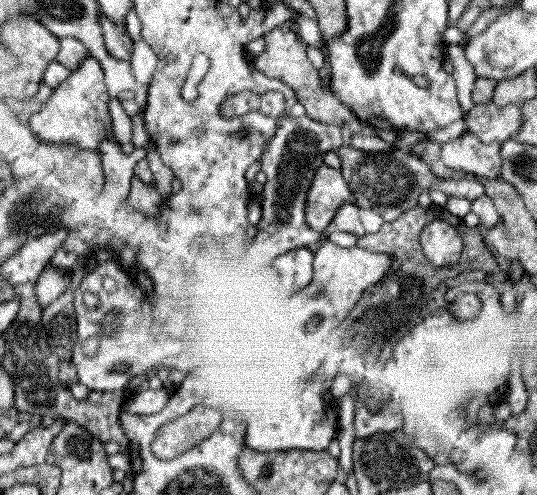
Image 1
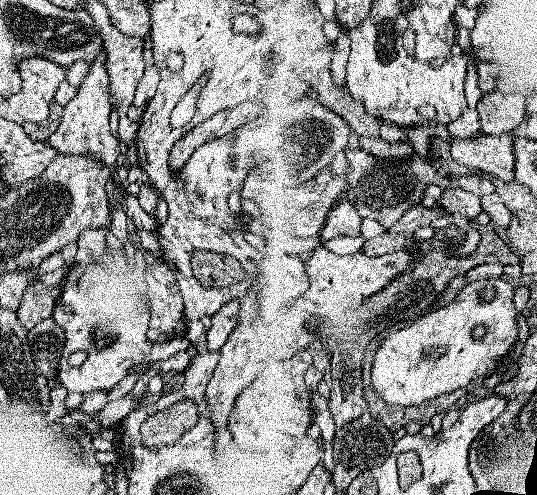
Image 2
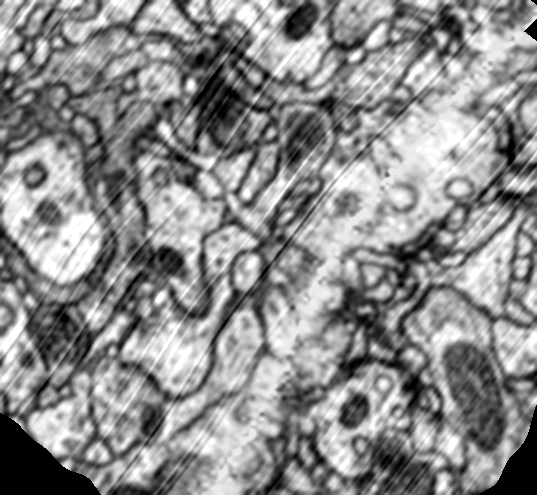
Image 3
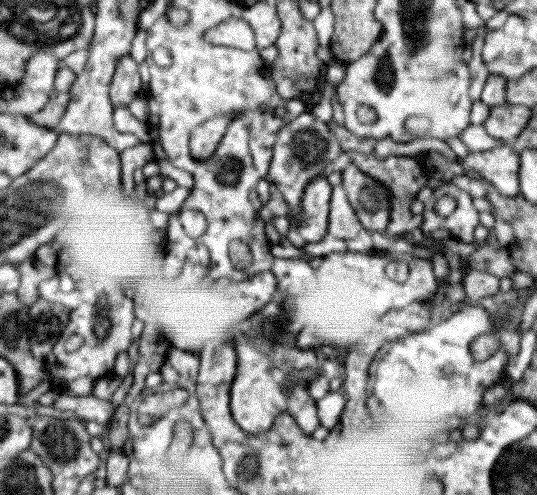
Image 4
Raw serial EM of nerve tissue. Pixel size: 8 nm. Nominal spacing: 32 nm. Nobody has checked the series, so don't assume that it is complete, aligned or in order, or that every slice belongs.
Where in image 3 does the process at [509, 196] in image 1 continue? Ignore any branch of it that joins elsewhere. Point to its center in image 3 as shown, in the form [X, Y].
[78, 66]

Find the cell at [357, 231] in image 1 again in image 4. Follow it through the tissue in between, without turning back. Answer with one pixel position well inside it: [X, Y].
[344, 225]

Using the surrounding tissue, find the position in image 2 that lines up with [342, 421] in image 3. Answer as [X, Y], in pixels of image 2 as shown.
[111, 349]

